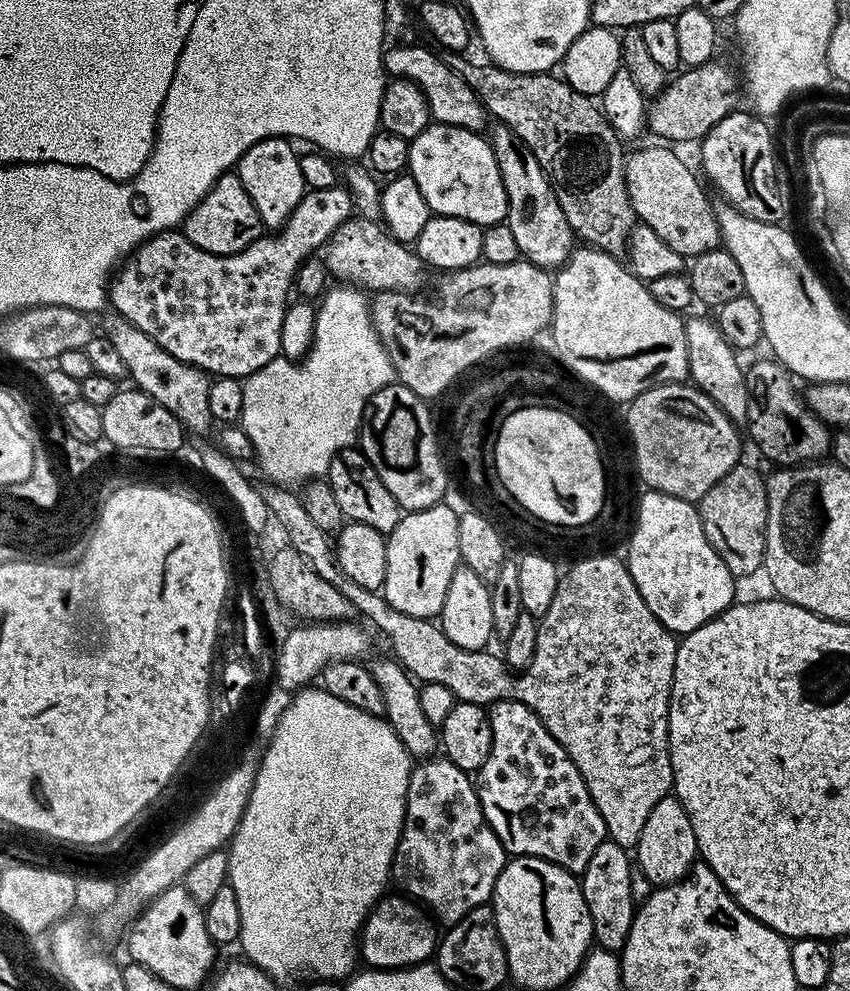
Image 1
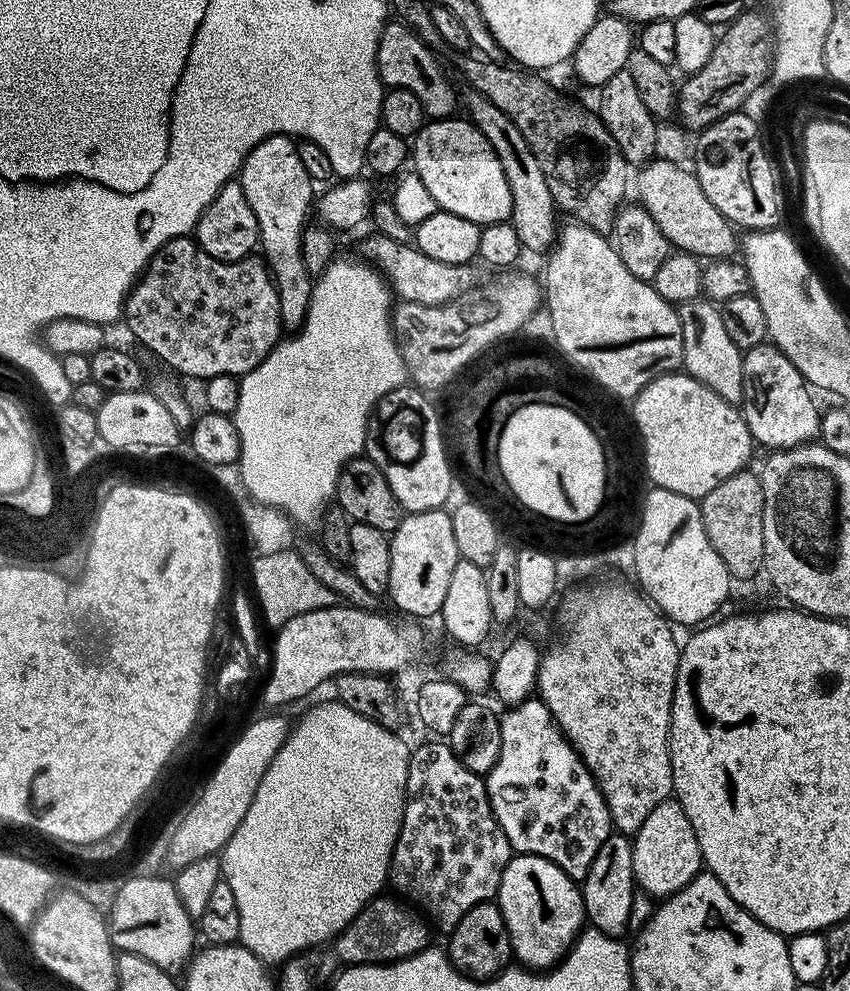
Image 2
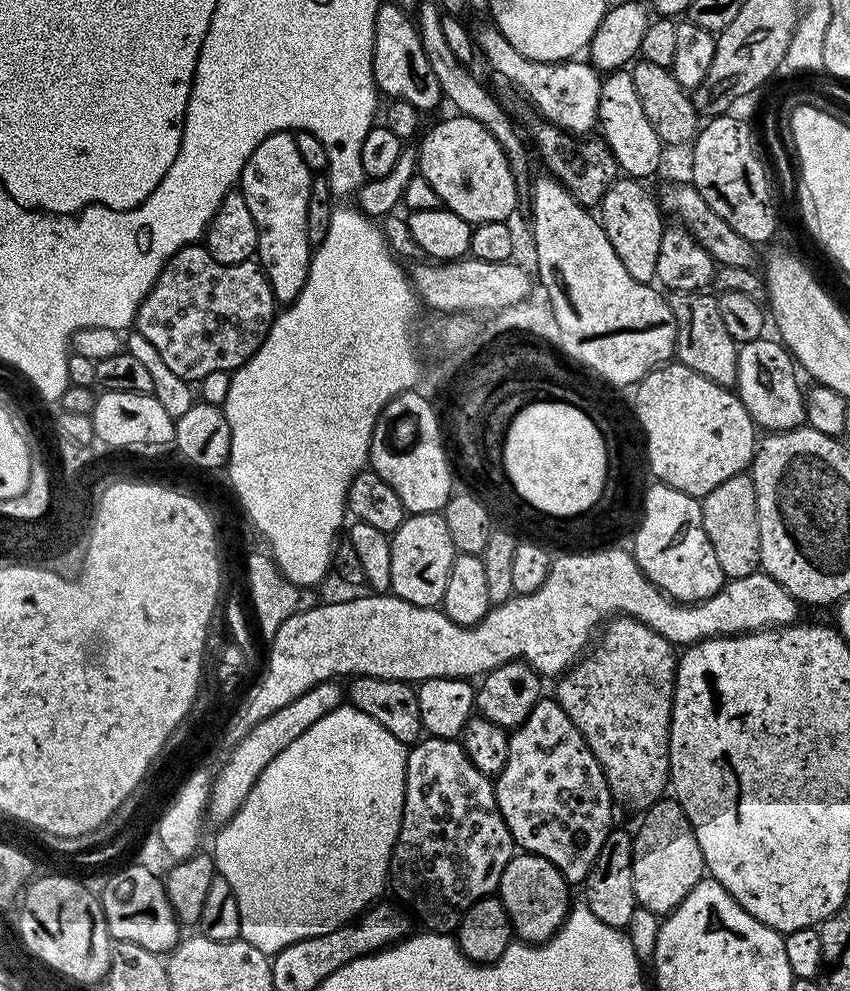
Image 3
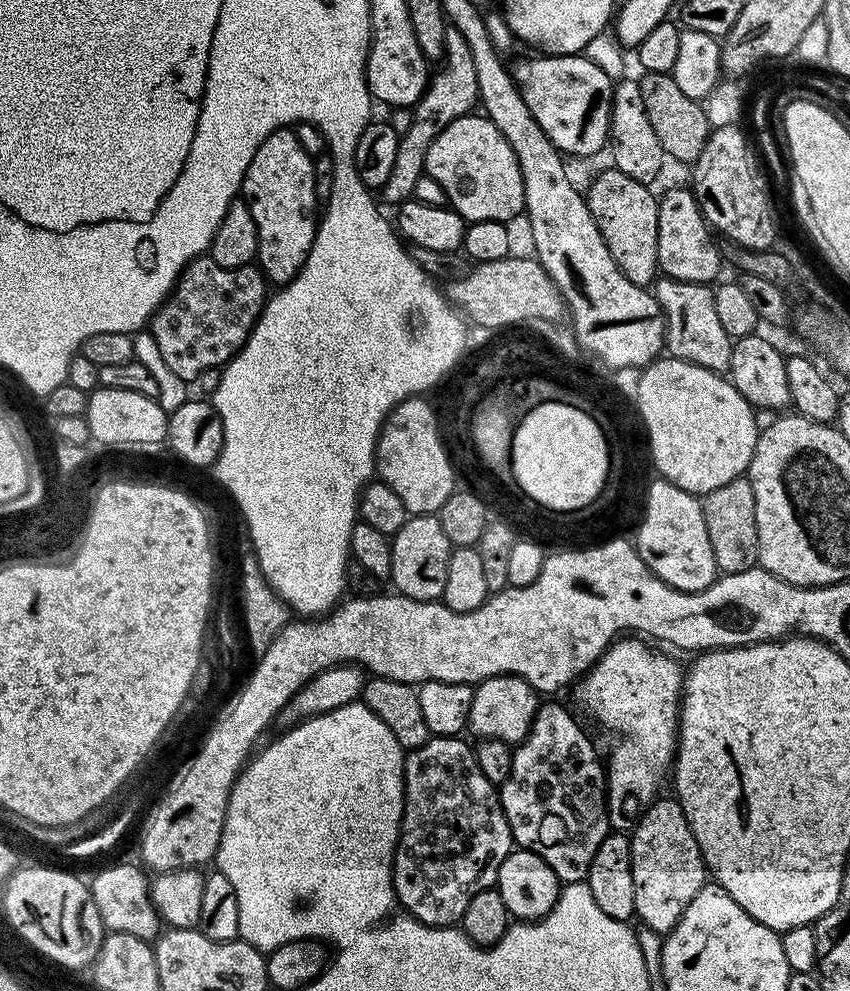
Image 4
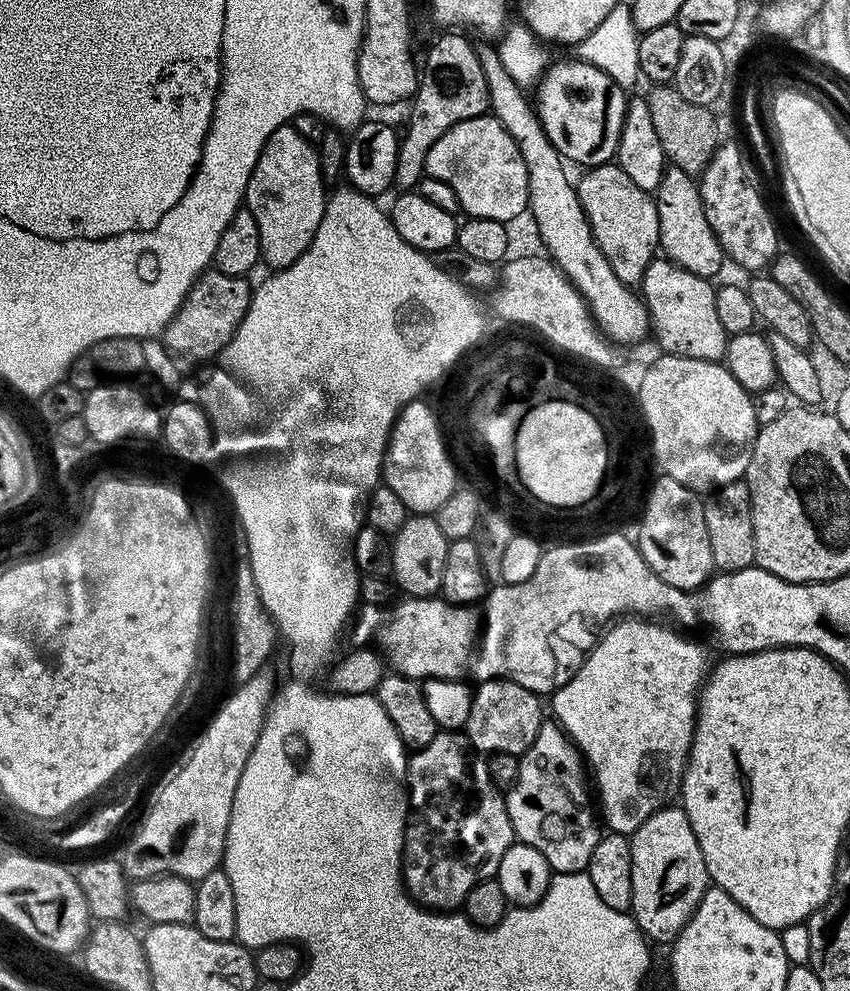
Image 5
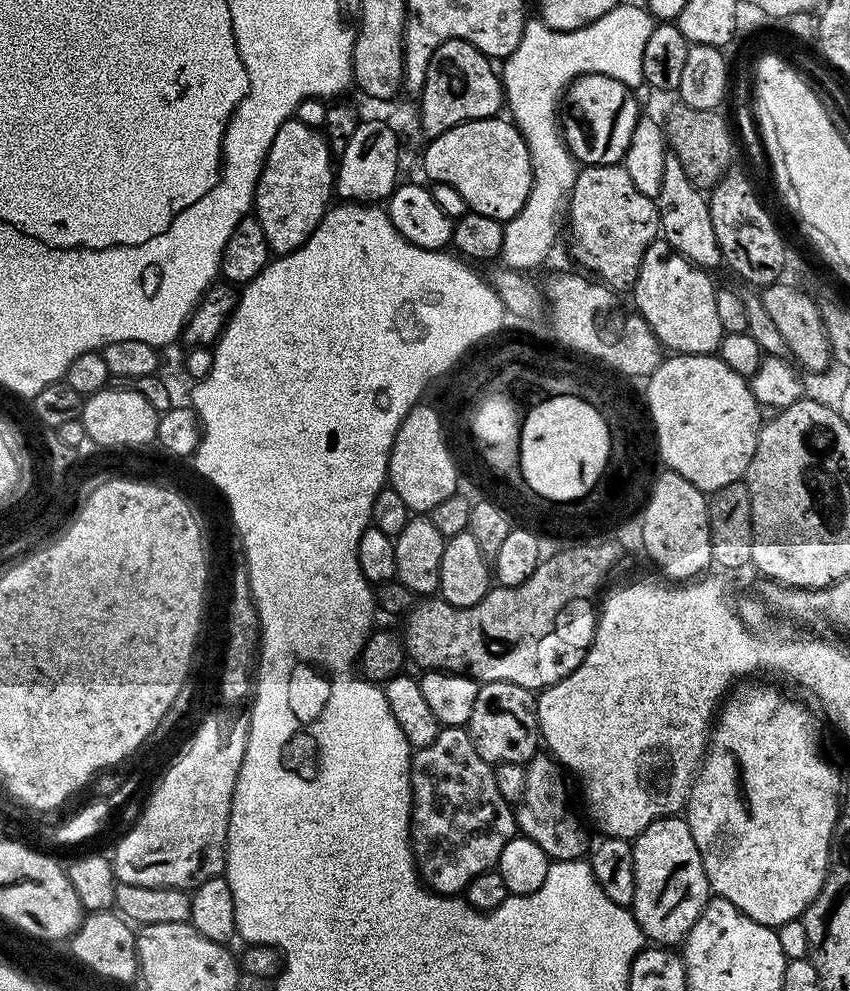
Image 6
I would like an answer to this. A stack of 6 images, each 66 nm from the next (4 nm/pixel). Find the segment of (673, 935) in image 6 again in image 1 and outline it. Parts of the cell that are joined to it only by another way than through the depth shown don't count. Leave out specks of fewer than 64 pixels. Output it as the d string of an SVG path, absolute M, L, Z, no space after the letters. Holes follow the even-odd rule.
M669 794L661 798L650 810L646 818L646 826L642 826L642 834L634 849L634 864L654 886L663 886L678 882L688 874L692 865L697 863L698 849L694 838L694 826L690 826L690 814L682 806L675 795Z

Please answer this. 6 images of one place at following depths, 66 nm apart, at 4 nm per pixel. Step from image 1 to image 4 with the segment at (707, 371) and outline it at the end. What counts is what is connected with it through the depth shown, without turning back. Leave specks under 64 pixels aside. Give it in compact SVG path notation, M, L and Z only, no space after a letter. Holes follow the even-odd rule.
M660 278L655 281L654 295L664 309L667 351L677 360L685 360L712 372L727 373L734 341L730 334L726 334L717 312L714 311L713 289L707 284Z

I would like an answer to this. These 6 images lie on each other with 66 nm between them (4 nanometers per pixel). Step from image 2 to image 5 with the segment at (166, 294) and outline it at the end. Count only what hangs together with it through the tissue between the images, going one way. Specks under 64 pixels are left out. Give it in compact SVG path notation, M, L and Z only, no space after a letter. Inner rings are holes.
M206 270L192 283L182 306L162 333L165 350L173 357L179 369L195 370L219 357L230 342L234 330L238 330L240 319L252 301L253 285L248 282L243 276Z

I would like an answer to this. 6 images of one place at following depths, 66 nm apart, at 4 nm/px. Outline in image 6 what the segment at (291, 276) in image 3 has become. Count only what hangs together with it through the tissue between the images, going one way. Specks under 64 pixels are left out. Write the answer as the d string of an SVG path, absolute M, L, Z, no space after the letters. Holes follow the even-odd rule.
M290 119L278 126L256 183L254 215L266 234L269 253L284 256L298 250L322 222L334 196L334 157L323 131Z

